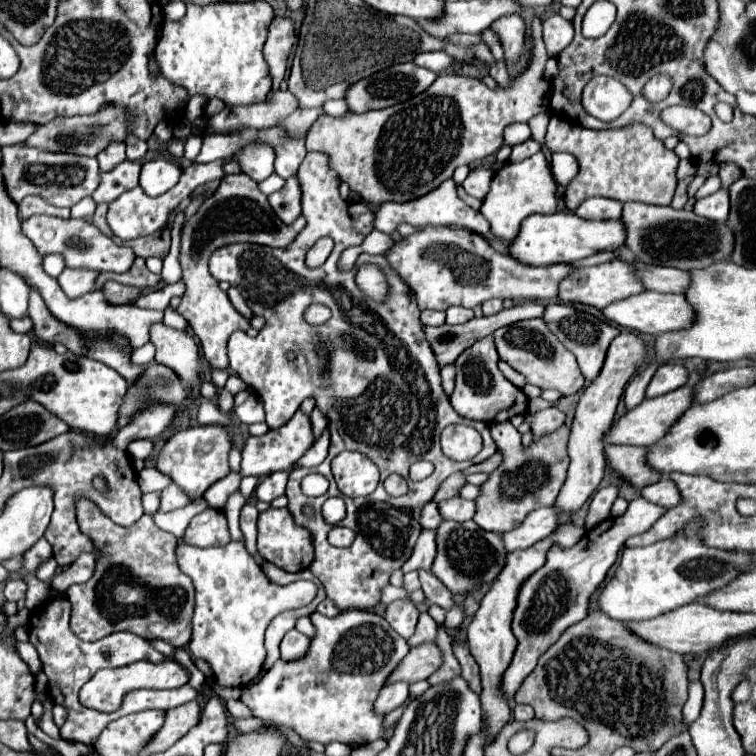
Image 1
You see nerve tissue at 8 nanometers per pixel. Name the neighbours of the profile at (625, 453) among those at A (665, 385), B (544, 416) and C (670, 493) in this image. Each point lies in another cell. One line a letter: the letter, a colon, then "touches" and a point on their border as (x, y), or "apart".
A: apart
B: apart
C: touches (652, 484)

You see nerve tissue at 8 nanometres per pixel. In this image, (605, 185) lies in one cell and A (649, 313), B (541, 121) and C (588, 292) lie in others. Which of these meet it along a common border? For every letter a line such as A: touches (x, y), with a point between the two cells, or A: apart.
A: apart
B: touches (545, 135)
C: apart

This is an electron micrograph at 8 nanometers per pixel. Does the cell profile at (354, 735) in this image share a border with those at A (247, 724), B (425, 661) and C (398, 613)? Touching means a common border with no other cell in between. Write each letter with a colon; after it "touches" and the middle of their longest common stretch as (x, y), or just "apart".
A: touches (258, 718)
B: touches (396, 666)
C: touches (393, 629)

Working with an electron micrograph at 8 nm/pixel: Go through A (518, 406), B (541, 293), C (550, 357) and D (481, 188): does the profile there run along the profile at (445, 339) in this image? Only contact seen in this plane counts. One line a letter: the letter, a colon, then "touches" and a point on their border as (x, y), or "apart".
A: touches (471, 346)
B: touches (530, 301)
C: touches (514, 322)
D: apart

